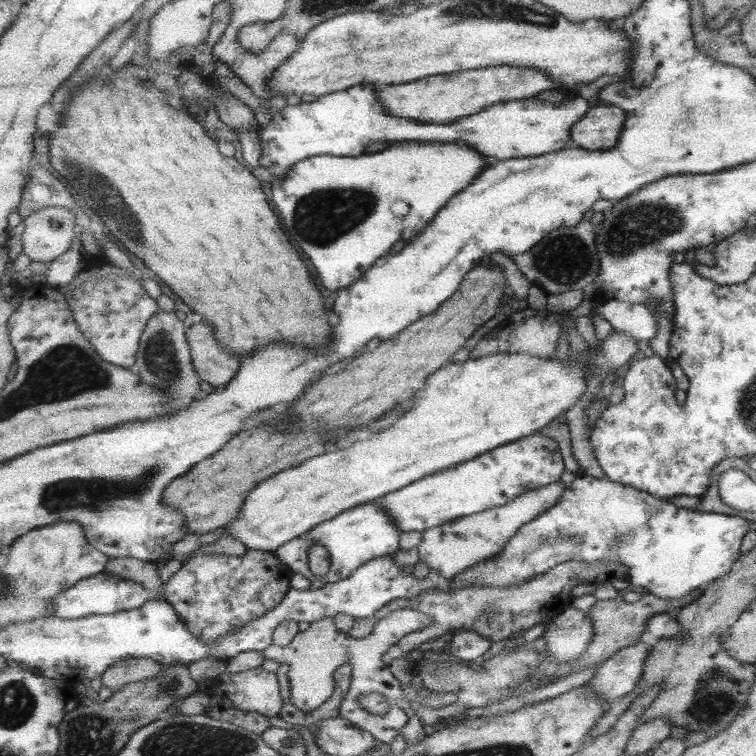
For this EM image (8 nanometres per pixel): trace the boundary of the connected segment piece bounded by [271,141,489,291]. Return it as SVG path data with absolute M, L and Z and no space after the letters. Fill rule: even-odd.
M398 141L387 150L354 158L331 155L307 158L293 166L293 170L289 170L283 180L274 176L271 182L272 199L285 220L291 238L303 248L309 260L315 262L315 268L325 280L325 286L329 290L341 291L363 277L378 258L387 255L395 242L403 240L409 243L425 231L444 206L467 186L472 185L488 166L483 155L463 141ZM397 200L408 203L410 211L403 218L391 212L391 206Z

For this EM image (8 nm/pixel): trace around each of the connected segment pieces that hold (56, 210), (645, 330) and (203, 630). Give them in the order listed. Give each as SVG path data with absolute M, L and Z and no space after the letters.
M45 206L23 220L23 252L33 261L50 263L73 248L77 218L70 208Z
M607 300L601 304L597 302L591 309L591 314L596 312L603 320L606 320L612 330L628 334L631 338L637 340L649 340L655 336L657 332L655 317L648 311L648 308L642 304L635 304L631 302L619 302L617 300Z
M246 548L244 555L205 553L183 562L164 586L164 600L176 607L189 631L205 643L239 631L247 622L263 617L284 601L292 586L293 570L275 552Z

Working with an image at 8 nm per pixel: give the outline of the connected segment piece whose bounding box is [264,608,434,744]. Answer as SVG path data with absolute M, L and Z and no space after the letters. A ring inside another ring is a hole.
M402 608L387 614L378 623L378 628L373 626L371 635L362 639L355 639L353 636L339 632L333 618L328 616L320 621L310 623L307 630L299 632L295 636L291 645L278 646L272 644L272 646L269 646L264 651L265 659L275 661L280 665L289 665L289 680L292 686L291 701L297 709L311 713L327 700L330 700L330 697L334 694L334 675L337 669L345 664L351 665L354 668L352 683L349 694L347 694L347 698L345 698L340 708L340 716L352 722L355 726L368 730L377 741L391 744L391 742L395 742L397 736L403 735L408 744L419 744L428 735L423 730L424 722L417 713L413 712L413 708L407 704L407 700L403 696L403 685L393 676L393 672L389 670L389 665L384 663L384 656L389 648L397 645L405 635L423 630L423 627L434 623L434 618L430 614L425 614L414 608ZM371 693L379 693L385 696L385 699L389 699L391 706L397 706L397 708L405 711L408 716L406 725L399 730L389 728L389 724L387 724L389 718L381 718L379 715L369 714L367 710L363 710L361 697Z

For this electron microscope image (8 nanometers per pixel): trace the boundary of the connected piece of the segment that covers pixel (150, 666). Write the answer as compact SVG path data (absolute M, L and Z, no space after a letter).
M131 658L110 667L101 676L101 682L115 694L125 685L159 677L163 670L164 667L151 658Z

